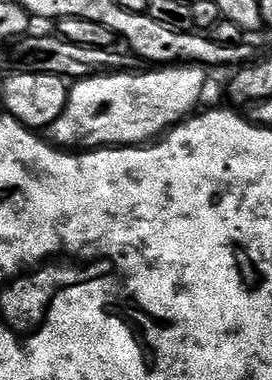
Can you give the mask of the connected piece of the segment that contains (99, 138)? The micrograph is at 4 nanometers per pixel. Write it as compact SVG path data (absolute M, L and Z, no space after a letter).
M160 66L155 70L110 72L103 76L88 76L85 80L75 81L68 93L66 110L62 110L60 117L51 126L51 143L68 150L147 145L163 137L197 111L196 103L204 92L204 75L205 69L200 66Z

